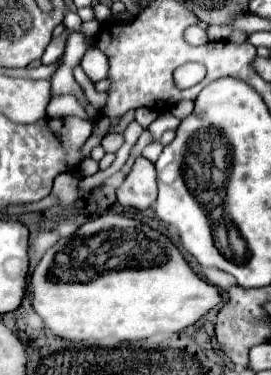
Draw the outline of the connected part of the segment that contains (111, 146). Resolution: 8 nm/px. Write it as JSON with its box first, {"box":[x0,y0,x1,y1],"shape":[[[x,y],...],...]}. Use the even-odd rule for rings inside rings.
{"box":[101,133,124,153],"shape":[[[110,133],[105,136],[101,142],[105,152],[116,153],[116,151],[122,146],[124,142],[121,134]]]}

